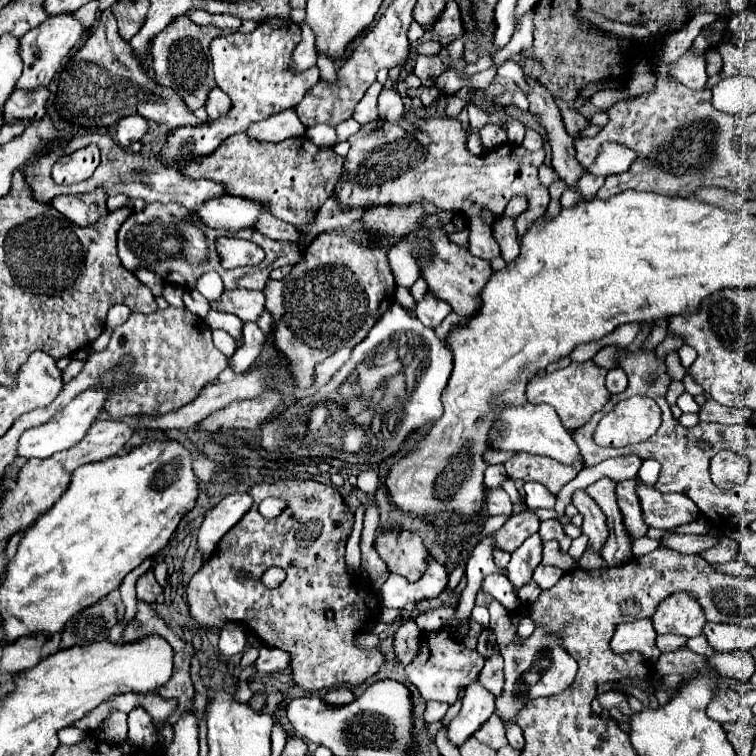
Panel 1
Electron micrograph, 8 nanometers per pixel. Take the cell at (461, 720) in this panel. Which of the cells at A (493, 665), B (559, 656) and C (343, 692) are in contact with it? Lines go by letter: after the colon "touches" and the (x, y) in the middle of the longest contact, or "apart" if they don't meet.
A: touches (487, 687)
B: touches (495, 705)
C: apart

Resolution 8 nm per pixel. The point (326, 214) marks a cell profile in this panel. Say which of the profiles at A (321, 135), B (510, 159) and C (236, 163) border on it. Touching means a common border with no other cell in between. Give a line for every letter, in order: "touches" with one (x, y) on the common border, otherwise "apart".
A: apart
B: touches (348, 207)
C: touches (316, 213)

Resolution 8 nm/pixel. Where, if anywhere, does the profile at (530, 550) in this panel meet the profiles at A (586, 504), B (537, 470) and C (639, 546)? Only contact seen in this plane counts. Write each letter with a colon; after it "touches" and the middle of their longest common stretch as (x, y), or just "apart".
A: apart
B: apart
C: apart

